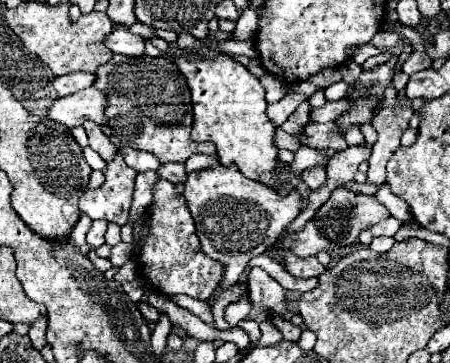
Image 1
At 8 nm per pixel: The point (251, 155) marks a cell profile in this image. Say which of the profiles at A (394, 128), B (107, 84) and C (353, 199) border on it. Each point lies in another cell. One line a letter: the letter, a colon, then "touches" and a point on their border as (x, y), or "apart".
A: apart
B: touches (191, 107)
C: apart

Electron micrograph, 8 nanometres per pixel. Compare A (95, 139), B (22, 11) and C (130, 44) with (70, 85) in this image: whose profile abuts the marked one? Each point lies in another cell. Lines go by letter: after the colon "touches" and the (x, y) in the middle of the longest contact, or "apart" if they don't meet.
A: apart
B: touches (75, 71)
C: apart

